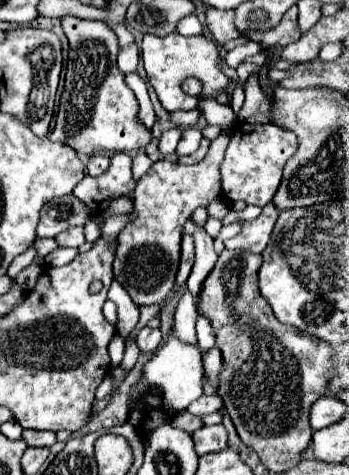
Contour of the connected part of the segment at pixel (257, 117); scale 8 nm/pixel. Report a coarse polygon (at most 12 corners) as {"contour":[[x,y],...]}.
{"contour":[[256,72],[246,80],[246,102],[238,118],[272,122],[272,102],[262,94]]}

